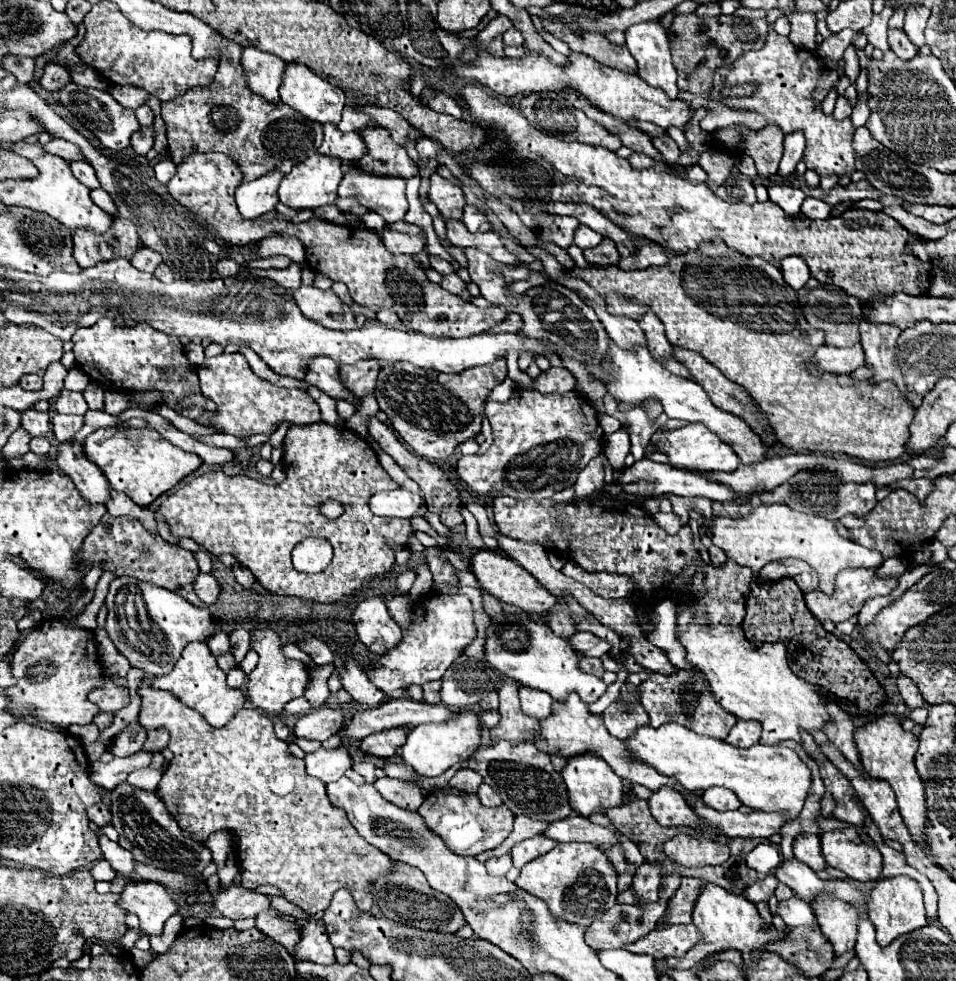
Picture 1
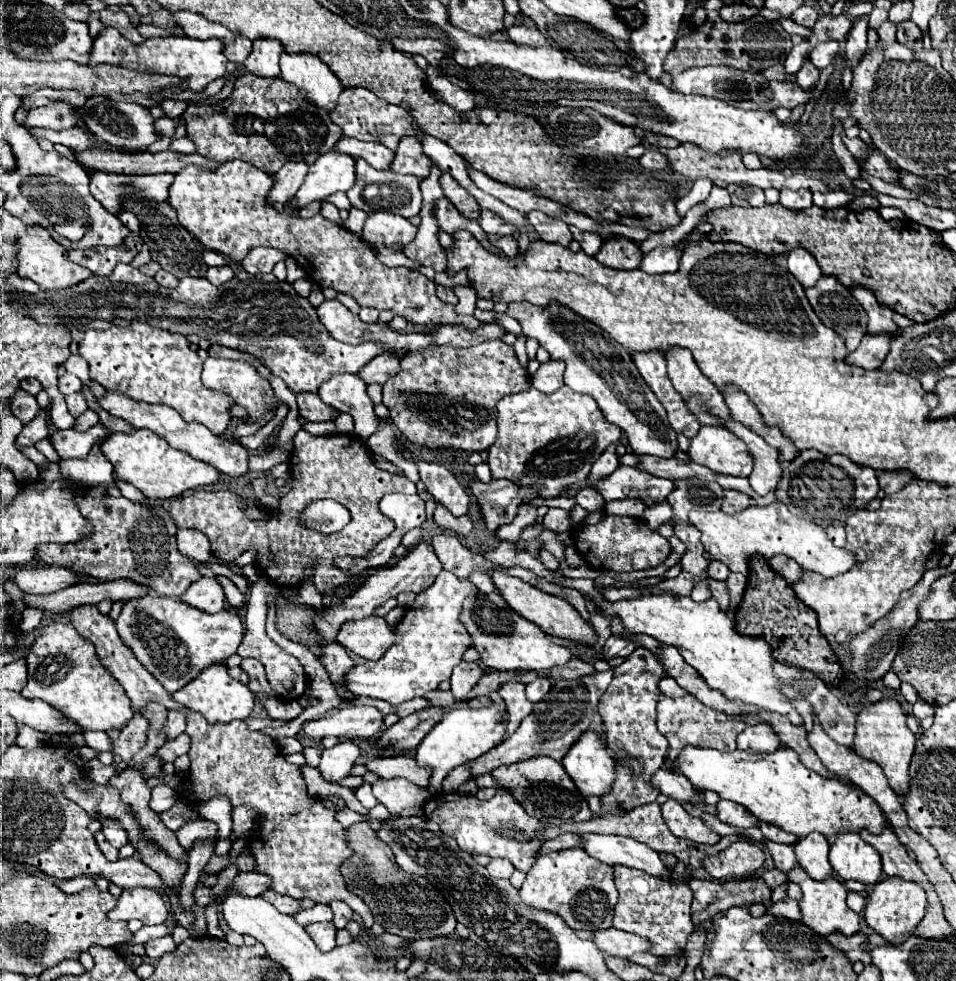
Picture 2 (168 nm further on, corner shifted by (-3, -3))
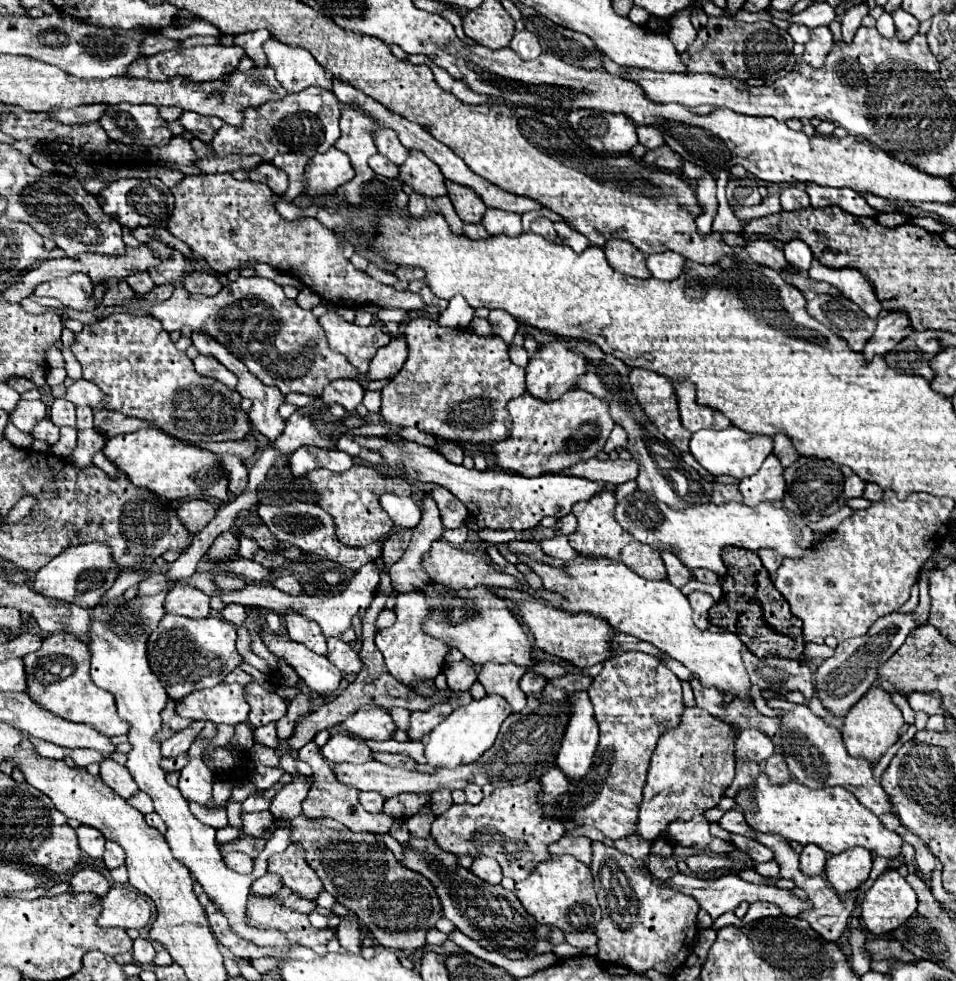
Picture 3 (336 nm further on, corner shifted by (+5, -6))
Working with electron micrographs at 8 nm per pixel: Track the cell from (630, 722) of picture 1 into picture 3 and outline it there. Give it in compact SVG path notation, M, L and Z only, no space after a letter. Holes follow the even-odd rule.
M623 653L613 659L607 659L603 663L603 671L593 677L593 685L589 687L589 697L595 709L595 719L599 723L599 747L597 747L597 759L587 773L587 777L575 787L571 779L567 779L561 769L551 767L541 779L541 791L539 791L539 805L543 805L543 815L557 819L559 823L573 821L575 825L593 825L597 827L605 837L609 839L621 839L625 835L635 833L637 829L637 815L639 805L643 799L643 787L647 779L649 761L653 755L653 749L657 745L657 739L661 733L669 727L675 727L679 723L681 711L683 711L683 699L681 699L681 681L677 675L673 675L659 659L647 653Z

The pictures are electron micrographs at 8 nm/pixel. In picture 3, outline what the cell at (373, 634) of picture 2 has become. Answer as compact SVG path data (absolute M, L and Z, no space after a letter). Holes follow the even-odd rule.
M329 637L327 639L327 647L329 647L329 655L327 659L343 673L359 673L361 671L361 655L359 651L355 651L355 647L351 643L345 643L341 637Z

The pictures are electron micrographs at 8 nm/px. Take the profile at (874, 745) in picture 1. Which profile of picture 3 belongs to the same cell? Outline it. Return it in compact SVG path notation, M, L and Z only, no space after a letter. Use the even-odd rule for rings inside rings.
M871 687L845 715L845 725L841 729L843 743L851 757L861 757L867 759L871 765L877 765L879 759L885 755L885 751L893 743L897 743L899 729L903 723L905 723L903 715L899 707L891 701L891 695L881 687Z

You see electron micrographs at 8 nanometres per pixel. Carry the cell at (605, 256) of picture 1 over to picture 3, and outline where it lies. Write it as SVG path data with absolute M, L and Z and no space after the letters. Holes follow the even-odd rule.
M609 239L609 243L605 243L603 253L607 257L607 261L611 263L611 267L619 273L631 275L631 277L641 277L647 279L651 277L649 269L645 267L645 253L637 251L637 247L633 247L633 243L623 241L623 239Z

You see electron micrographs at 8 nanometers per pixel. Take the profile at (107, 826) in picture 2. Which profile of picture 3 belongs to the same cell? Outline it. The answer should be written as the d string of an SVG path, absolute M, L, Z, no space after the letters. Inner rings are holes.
M107 841L107 843L105 843L103 861L105 861L105 865L107 865L109 869L115 869L115 867L123 865L123 863L125 863L125 853L123 853L121 845L115 843L115 841Z

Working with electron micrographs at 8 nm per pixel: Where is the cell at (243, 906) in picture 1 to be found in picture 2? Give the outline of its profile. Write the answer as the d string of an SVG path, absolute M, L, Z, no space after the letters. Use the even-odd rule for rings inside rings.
M269 890L267 894L261 894L265 900L269 900L279 912L283 912L283 914L297 914L297 912L301 912L303 908L301 908L301 904L295 900L295 898L289 898L289 896L283 896L283 894L277 894L275 890Z

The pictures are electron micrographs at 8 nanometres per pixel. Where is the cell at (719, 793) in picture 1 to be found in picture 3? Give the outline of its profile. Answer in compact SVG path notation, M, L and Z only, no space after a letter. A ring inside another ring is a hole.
M729 809L723 813L723 817L717 821L717 825L721 829L727 829L729 833L739 833L739 835L745 835L745 837L753 837L757 835L757 831L753 831L747 823L745 823L745 817L741 811L737 809Z

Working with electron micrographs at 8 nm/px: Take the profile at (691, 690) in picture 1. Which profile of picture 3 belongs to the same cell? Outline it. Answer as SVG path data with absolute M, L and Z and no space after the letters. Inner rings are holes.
M685 707L683 715L681 715L681 723L677 727L665 731L665 735L661 735L661 739L653 751L635 833L639 833L643 839L657 839L671 821L677 821L677 819L689 821L689 819L693 819L693 815L703 815L705 809L715 807L721 801L723 791L731 785L733 775L735 775L733 743L735 743L735 731L729 723L715 719L713 715L709 715L707 711L703 711L699 707Z

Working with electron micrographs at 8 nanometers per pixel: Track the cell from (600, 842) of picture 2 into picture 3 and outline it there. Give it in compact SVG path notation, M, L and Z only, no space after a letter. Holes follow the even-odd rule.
M649 873L649 877L659 883L659 885L665 885L665 887L671 887L675 891L681 891L685 895L691 895L699 905L701 909L705 909L713 919L717 919L719 915L727 913L727 911L735 911L743 901L747 903L755 903L755 901L771 901L775 905L781 907L783 915L789 915L789 917L797 917L805 907L809 907L809 901L801 901L797 897L793 897L789 891L781 891L777 887L771 887L771 885L753 885L753 883L747 883L743 881L739 875L735 873L727 873L727 875L721 875L717 879L701 879L701 877L695 877L695 875L685 875L685 873L675 873L671 879L659 879L655 875Z

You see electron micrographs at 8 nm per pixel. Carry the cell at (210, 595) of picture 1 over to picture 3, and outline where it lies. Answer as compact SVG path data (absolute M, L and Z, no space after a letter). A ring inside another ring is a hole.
M175 585L167 599L165 599L165 611L191 617L191 619L203 619L211 615L211 605L209 605L209 595L199 591L193 585Z

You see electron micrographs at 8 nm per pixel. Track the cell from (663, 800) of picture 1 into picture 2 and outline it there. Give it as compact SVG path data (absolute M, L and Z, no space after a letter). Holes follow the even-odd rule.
M669 798L661 806L661 812L665 816L669 830L679 838L687 838L687 840L699 842L699 844L717 844L721 840L721 836L717 832L709 830L701 818L687 814L685 808L681 804L677 804L677 800L673 800L673 798Z

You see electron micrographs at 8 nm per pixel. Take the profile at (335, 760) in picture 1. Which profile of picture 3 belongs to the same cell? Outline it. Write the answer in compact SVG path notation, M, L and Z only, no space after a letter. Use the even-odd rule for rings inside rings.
M347 733L333 735L325 747L321 747L321 755L329 765L339 763L367 763L373 761L373 751L365 745L365 741L355 739Z

